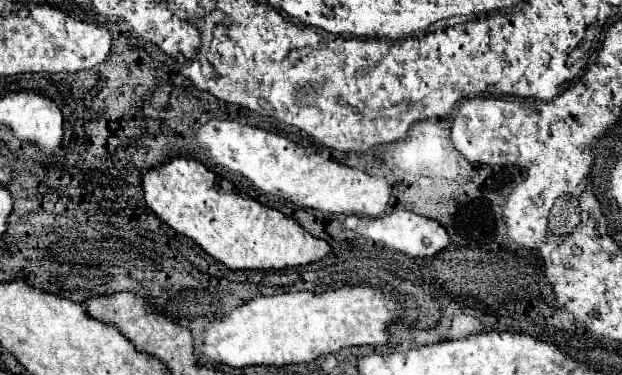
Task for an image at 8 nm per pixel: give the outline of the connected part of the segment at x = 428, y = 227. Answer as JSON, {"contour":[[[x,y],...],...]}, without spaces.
{"contour":[[[394,210],[382,218],[362,218],[362,216],[346,216],[344,218],[344,226],[366,236],[372,238],[374,242],[382,242],[388,248],[400,250],[408,256],[434,256],[436,252],[444,250],[450,244],[450,236],[444,230],[444,226],[440,226],[436,220],[432,218],[424,218],[418,216],[414,212],[408,210]]]}

